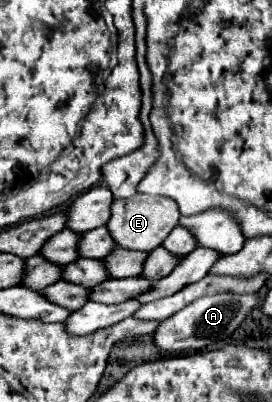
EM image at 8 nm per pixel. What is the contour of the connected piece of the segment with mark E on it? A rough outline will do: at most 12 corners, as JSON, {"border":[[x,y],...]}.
{"border":[[134,194],[114,200],[118,246],[152,252],[178,224],[176,202]]}

